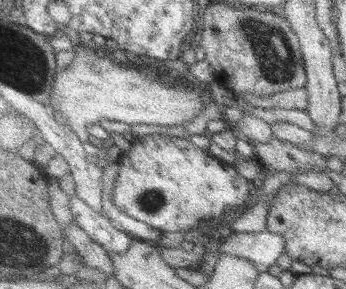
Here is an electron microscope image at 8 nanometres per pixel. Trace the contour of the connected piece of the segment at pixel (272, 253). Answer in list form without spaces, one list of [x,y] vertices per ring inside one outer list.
[[[269,230],[228,233],[226,236],[226,241],[221,245],[221,253],[251,260],[262,273],[268,272],[271,266],[277,265],[281,256],[287,254],[287,239]]]

